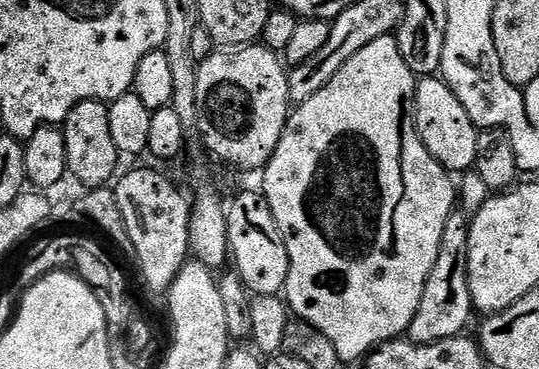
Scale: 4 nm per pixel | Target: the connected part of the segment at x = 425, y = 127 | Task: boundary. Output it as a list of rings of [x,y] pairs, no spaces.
[[[424,76],[416,84],[416,123],[422,144],[426,144],[426,152],[438,160],[438,164],[449,172],[468,170],[477,165],[480,157],[478,140],[481,131],[470,120],[466,108],[462,108],[462,100],[454,96],[454,92],[440,76]]]

